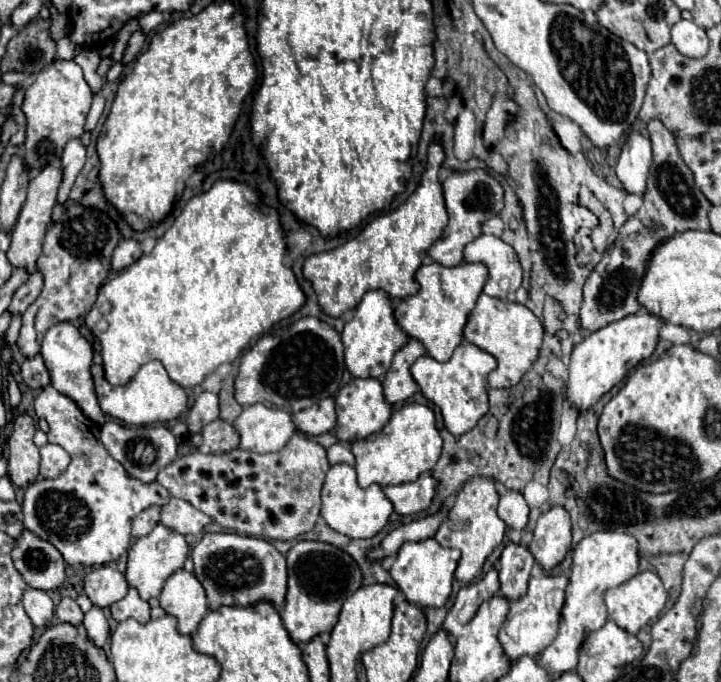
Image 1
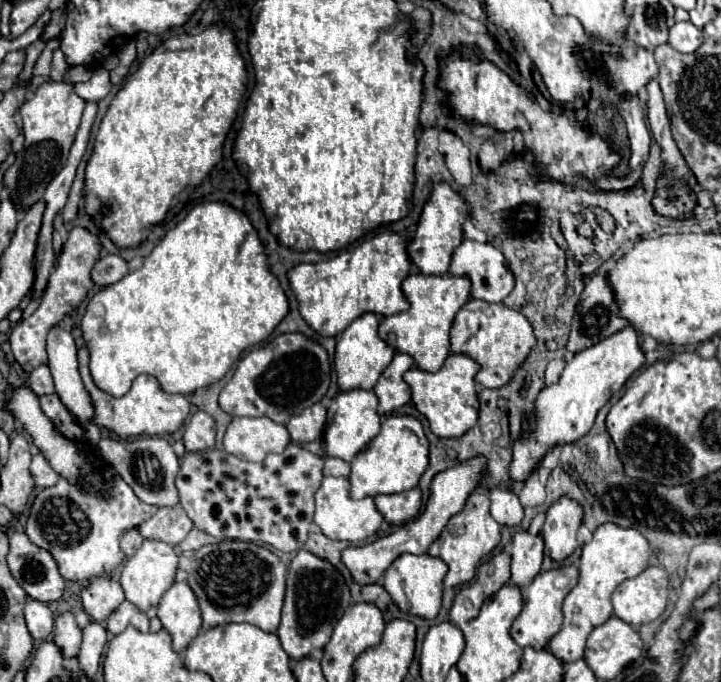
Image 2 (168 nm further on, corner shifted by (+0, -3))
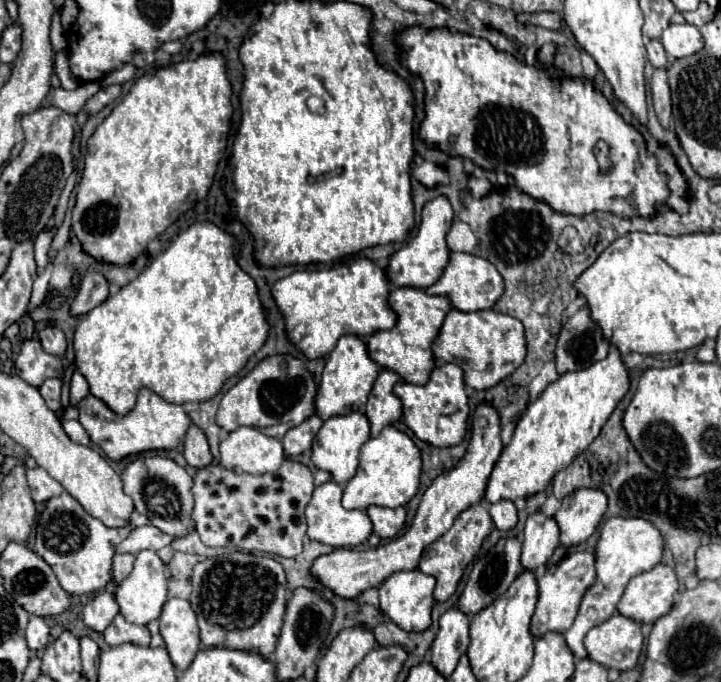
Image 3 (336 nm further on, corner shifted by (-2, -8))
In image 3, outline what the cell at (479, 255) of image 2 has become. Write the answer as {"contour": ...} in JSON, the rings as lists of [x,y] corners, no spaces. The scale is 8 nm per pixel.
{"contour":[[[453,252],[449,266],[445,268],[443,276],[427,288],[429,294],[439,294],[439,296],[449,296],[453,302],[453,308],[461,312],[475,312],[475,310],[489,310],[497,304],[497,300],[503,296],[505,282],[497,268],[489,262],[483,260],[481,256],[465,254],[465,252]]]}

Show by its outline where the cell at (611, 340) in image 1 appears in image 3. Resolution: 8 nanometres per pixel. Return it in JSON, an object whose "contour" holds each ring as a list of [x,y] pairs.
{"contour":[[[611,348],[607,358],[591,364],[591,368],[565,372],[551,382],[543,390],[541,398],[529,402],[525,414],[517,422],[509,446],[503,448],[491,472],[485,500],[517,500],[521,496],[527,498],[545,490],[553,474],[569,466],[573,458],[597,438],[617,402],[627,394],[629,384],[629,372],[619,348]]]}

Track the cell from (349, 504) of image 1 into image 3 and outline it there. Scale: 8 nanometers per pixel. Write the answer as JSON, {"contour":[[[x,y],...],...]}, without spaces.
{"contour":[[[325,482],[315,488],[313,498],[305,510],[307,524],[309,524],[307,536],[311,540],[329,544],[335,548],[347,548],[347,546],[359,546],[371,536],[373,524],[371,524],[371,518],[367,516],[367,512],[365,510],[345,510],[341,506],[341,496],[343,496],[343,488],[337,482]]]}

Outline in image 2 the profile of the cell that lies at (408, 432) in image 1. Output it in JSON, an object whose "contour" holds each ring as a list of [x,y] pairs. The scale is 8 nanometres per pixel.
{"contour":[[[389,415],[383,419],[379,435],[351,461],[349,497],[363,499],[363,497],[375,497],[381,493],[391,495],[391,493],[409,491],[417,487],[427,467],[429,467],[429,441],[423,433],[421,423],[415,417]]]}

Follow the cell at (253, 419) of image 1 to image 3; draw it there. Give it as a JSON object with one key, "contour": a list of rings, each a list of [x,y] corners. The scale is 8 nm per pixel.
{"contour":[[[241,426],[221,442],[221,466],[235,472],[275,472],[285,460],[279,438],[267,436],[253,426]]]}

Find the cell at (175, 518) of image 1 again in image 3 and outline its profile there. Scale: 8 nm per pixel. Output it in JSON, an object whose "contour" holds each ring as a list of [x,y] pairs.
{"contour":[[[153,524],[147,526],[139,526],[135,528],[121,544],[117,544],[117,552],[131,552],[137,554],[141,550],[161,550],[163,546],[169,546],[175,540],[175,536],[167,536],[165,532],[161,532],[159,528],[155,528]]]}

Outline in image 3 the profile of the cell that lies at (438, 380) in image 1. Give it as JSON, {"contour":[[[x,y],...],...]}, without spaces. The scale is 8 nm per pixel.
{"contour":[[[439,364],[425,386],[399,382],[393,390],[403,402],[403,420],[415,432],[415,436],[433,446],[445,448],[461,444],[467,432],[469,398],[465,392],[465,374],[457,364]]]}

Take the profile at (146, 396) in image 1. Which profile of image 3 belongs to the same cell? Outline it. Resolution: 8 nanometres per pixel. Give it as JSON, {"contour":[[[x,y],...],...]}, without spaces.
{"contour":[[[141,388],[137,394],[137,404],[125,416],[117,416],[105,402],[95,396],[85,396],[79,404],[79,422],[87,430],[91,442],[95,442],[109,458],[121,460],[129,454],[137,454],[143,450],[171,450],[175,448],[187,428],[191,426],[191,418],[185,414],[183,406],[165,402],[161,396],[151,392],[149,388]]]}

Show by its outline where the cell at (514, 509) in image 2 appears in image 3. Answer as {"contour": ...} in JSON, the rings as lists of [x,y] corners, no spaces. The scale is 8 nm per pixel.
{"contour":[[[501,500],[501,502],[491,504],[489,514],[493,518],[493,524],[503,532],[515,528],[515,524],[517,524],[517,508],[511,500]]]}

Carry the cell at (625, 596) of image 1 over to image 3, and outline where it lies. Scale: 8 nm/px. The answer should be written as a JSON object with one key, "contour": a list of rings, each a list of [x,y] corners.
{"contour":[[[657,564],[653,570],[629,580],[619,600],[619,614],[639,624],[653,624],[671,610],[677,588],[675,570],[671,566]]]}

